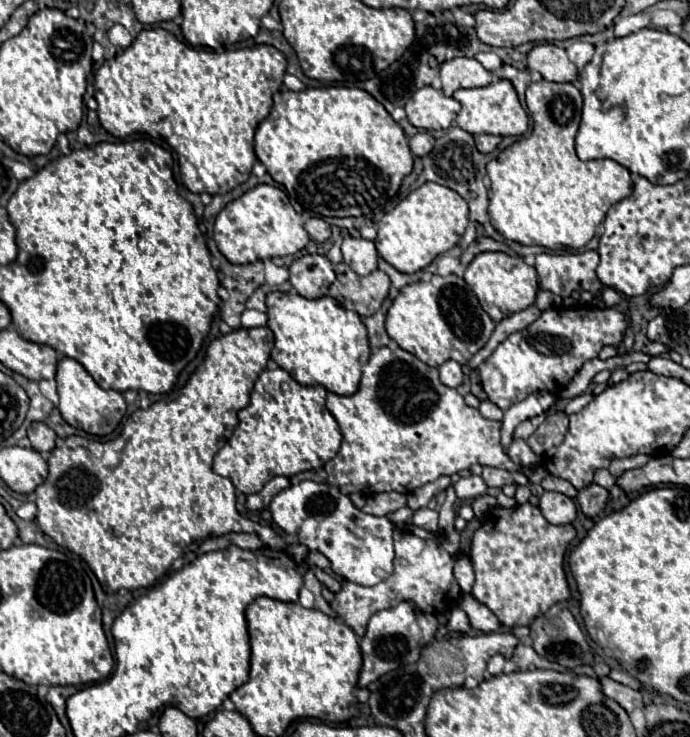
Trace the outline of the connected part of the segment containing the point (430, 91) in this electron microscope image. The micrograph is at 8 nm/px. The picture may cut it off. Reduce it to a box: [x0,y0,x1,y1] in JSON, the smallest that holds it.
[405,86,461,130]

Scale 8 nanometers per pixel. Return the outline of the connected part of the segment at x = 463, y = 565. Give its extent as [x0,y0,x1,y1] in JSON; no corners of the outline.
[455,556,475,594]

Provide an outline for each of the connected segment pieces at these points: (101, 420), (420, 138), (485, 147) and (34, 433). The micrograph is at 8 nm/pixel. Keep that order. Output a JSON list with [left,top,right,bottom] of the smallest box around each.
[[57,358,127,436],[409,132,435,156],[475,134,501,154],[27,422,57,452]]

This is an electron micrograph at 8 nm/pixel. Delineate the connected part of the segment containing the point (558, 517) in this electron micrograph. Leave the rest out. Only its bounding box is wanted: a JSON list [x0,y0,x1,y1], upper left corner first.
[539,492,577,526]

